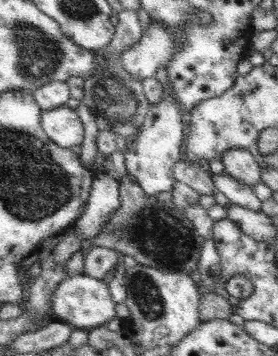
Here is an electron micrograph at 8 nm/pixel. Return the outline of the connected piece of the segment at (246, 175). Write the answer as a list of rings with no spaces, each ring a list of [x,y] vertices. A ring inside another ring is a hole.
[[[234,149],[223,154],[221,162],[224,173],[233,177],[235,181],[247,185],[252,190],[261,181],[261,167],[251,153],[243,149]]]

